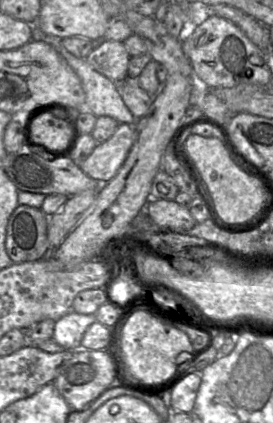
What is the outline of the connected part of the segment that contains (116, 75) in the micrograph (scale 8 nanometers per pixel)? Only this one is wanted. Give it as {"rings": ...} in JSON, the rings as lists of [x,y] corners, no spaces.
{"rings":[[[101,40],[86,57],[86,61],[106,78],[121,83],[127,78],[130,58],[123,42]]]}

